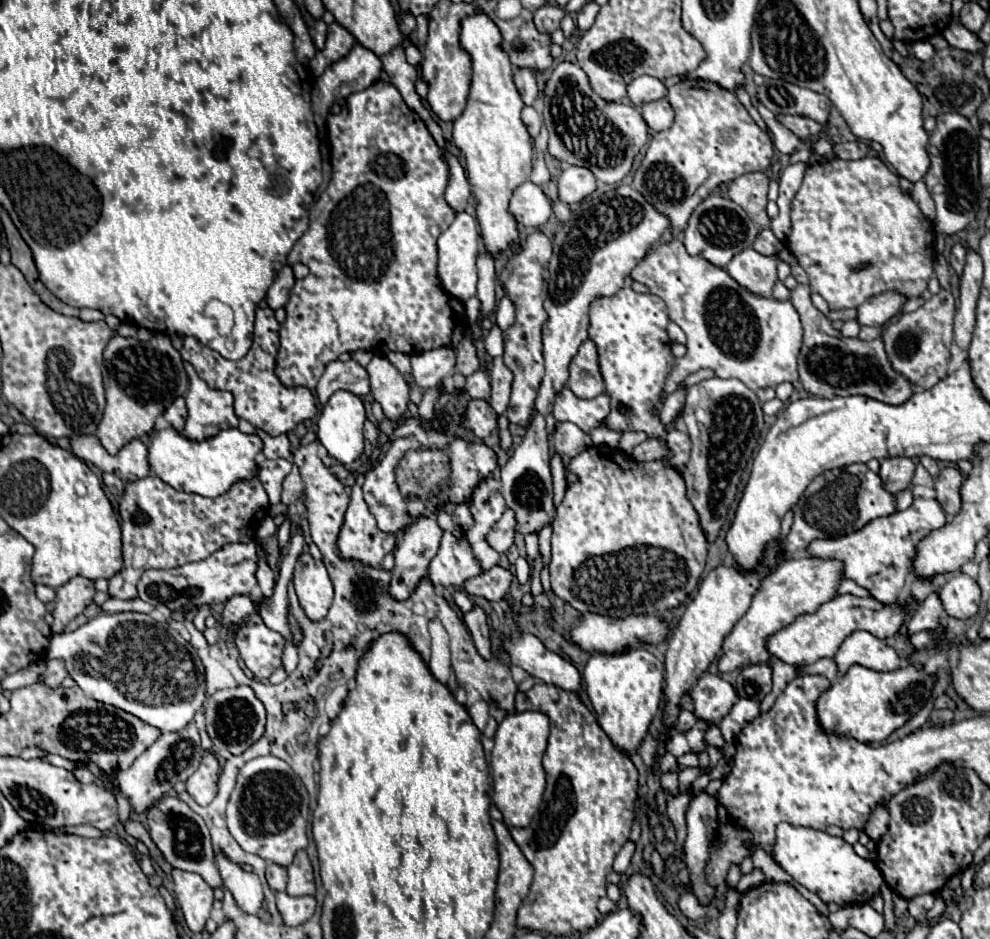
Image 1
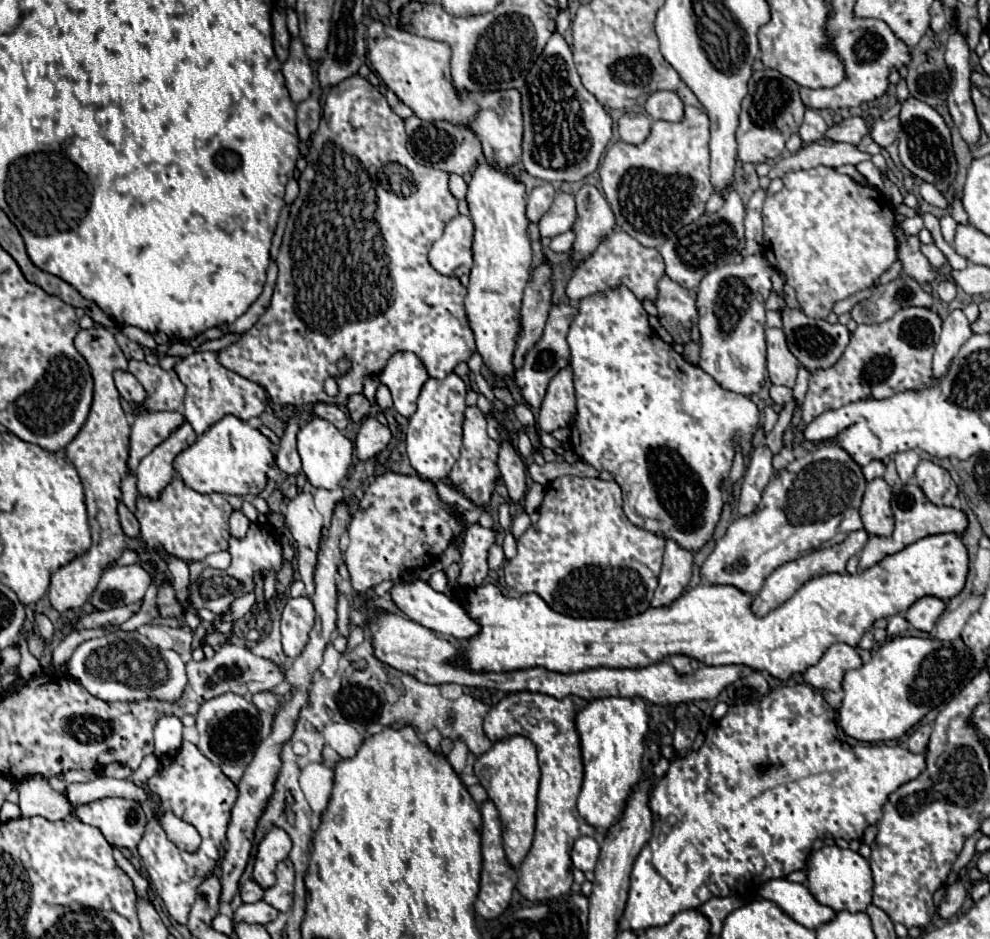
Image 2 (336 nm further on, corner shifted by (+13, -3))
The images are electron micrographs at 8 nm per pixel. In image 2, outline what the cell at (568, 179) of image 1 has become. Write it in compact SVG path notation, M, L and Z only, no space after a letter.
M553 185L535 187L529 193L529 199L527 199L527 219L531 223L539 223L539 219L549 211L549 207L553 203L553 197L555 197Z

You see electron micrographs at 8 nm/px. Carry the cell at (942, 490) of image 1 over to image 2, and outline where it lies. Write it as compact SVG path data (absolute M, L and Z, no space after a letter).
M921 461L915 471L919 487L935 505L951 505L959 493L949 471L933 461Z

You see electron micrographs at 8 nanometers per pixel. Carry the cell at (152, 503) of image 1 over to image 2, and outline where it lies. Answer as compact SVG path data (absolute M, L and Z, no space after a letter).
M173 479L171 485L163 489L157 501L137 497L137 521L141 525L141 541L149 551L165 547L171 555L185 561L203 561L207 555L217 551L227 551L229 547L229 515L233 507L221 493L197 493L183 483L183 479Z

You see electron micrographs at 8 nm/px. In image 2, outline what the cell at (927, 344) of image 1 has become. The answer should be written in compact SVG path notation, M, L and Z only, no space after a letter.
M907 307L897 311L891 319L877 325L859 325L851 333L851 341L839 361L827 369L815 369L809 379L809 389L801 405L795 399L783 405L773 431L767 435L765 443L777 455L783 447L783 433L791 427L791 419L797 407L801 407L801 423L793 429L795 449L813 449L819 443L807 441L803 429L821 413L829 409L839 409L847 403L861 399L887 399L901 391L917 391L933 383L931 357L941 335L941 319L931 309Z

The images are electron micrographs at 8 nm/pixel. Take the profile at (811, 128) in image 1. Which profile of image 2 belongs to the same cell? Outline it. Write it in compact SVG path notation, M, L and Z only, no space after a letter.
M859 115L855 117L849 117L849 119L843 119L839 125L833 125L829 127L827 131L827 141L843 141L843 143L859 143L863 139L863 135L869 133L869 127L867 127L867 121Z

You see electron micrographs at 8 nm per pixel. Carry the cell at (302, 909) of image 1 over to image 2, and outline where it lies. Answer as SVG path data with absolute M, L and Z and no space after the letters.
M259 901L259 903L251 903L251 905L241 905L235 915L233 915L233 923L269 923L271 919L275 919L279 915L279 911L275 911L275 907L267 905L265 901Z

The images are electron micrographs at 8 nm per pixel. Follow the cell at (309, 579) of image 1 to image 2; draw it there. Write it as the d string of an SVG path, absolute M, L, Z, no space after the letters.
M297 597L287 601L281 617L283 651L287 657L295 659L303 651L303 647L307 645L313 621L315 621L315 609L307 597Z

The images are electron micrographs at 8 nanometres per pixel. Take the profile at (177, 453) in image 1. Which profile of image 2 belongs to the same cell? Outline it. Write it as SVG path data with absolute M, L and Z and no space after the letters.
M225 415L175 459L177 473L191 489L223 495L259 495L267 485L267 469L273 465L271 441L235 415Z

